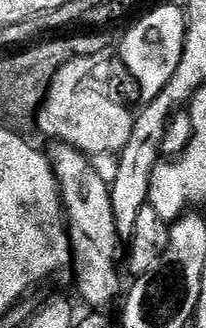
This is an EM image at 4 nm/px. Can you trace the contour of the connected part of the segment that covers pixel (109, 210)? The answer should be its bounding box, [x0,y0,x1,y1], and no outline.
[50,143,122,311]

